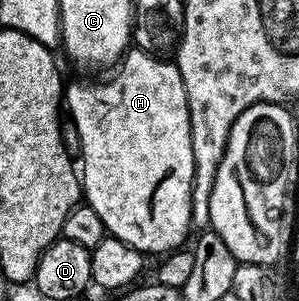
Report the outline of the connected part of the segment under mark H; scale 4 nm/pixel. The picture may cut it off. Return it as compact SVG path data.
M137 47L127 52L113 73L111 81L98 81L95 85L90 81L74 81L64 89L64 105L68 113L70 109L82 148L80 180L84 201L104 219L109 236L136 247L144 255L167 255L183 248L186 236L192 233L194 156L184 79L180 79L173 60L154 57Z

